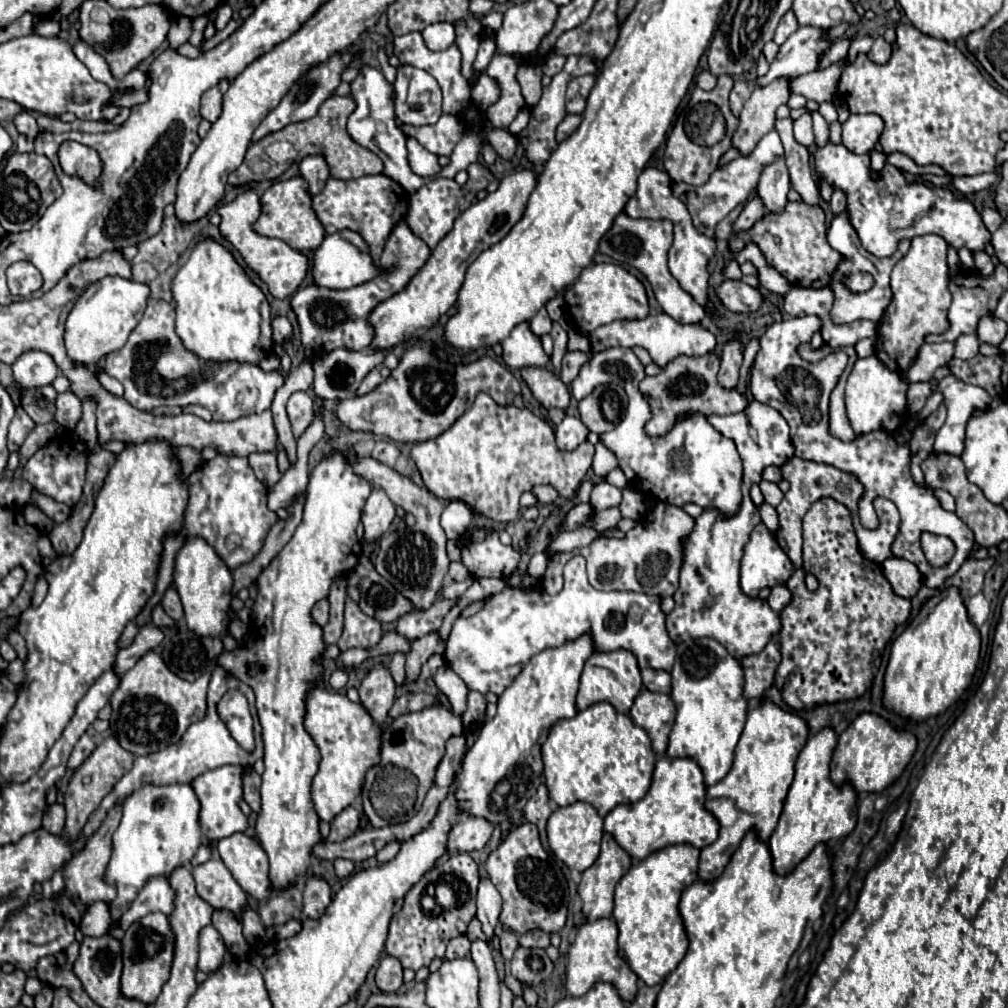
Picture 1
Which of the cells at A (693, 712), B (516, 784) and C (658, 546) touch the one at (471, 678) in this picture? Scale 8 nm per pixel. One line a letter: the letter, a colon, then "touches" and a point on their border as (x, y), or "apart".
A: touches (674, 658)
B: touches (546, 649)
C: touches (591, 584)

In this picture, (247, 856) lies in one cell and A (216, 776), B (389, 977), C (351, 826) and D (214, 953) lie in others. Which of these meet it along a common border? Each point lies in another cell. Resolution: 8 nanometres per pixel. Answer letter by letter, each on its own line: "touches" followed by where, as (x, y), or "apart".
A: touches (229, 836)
B: apart
C: apart
D: apart

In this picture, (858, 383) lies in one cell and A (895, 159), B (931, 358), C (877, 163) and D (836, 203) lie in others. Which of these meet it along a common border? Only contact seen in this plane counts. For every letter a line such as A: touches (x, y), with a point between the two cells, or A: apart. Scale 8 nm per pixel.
A: apart
B: touches (901, 379)
C: apart
D: apart

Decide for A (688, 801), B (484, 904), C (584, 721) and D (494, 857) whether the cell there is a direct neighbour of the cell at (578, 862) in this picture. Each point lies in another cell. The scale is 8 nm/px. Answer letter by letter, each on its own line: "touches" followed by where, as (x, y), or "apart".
A: touches (602, 826)
B: apart
C: touches (582, 801)
D: touches (552, 857)

